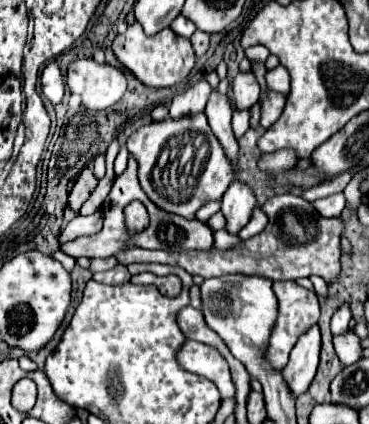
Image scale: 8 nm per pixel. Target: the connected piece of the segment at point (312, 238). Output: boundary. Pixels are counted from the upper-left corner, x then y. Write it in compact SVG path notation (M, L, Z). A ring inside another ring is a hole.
M284 193L270 197L262 211L268 215L266 229L244 241L234 251L218 251L210 249L208 253L170 253L170 251L146 251L140 247L126 247L118 251L114 257L120 265L130 263L166 263L166 265L178 265L186 269L190 275L200 277L222 277L222 275L262 275L270 281L288 281L298 277L310 277L320 275L326 283L334 281L340 271L340 233L342 233L342 221L340 219L324 219L314 211L312 203L304 201L298 195Z

